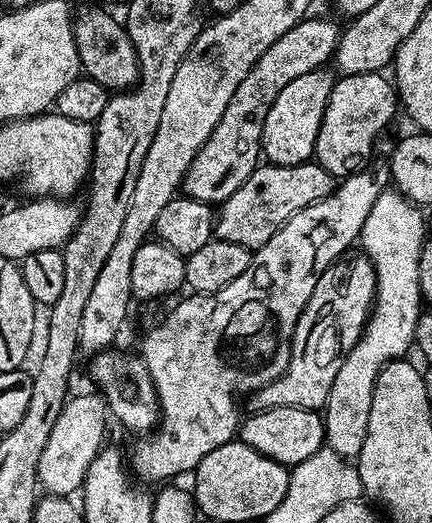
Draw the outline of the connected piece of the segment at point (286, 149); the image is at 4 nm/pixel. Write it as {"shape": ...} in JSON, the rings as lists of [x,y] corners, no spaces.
{"shape":[[[320,69],[296,77],[294,81],[289,81],[289,85],[285,85],[285,89],[281,89],[265,118],[262,158],[268,164],[301,165],[314,156],[317,133],[321,129],[335,81],[334,74],[330,75],[327,69]]]}

